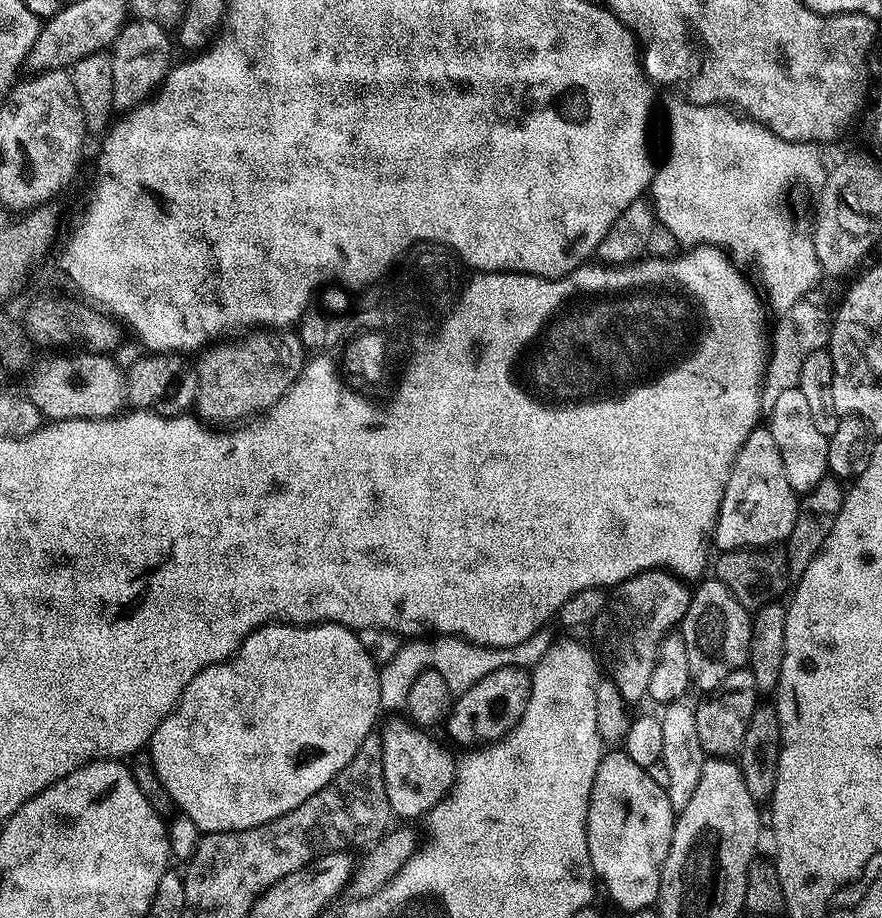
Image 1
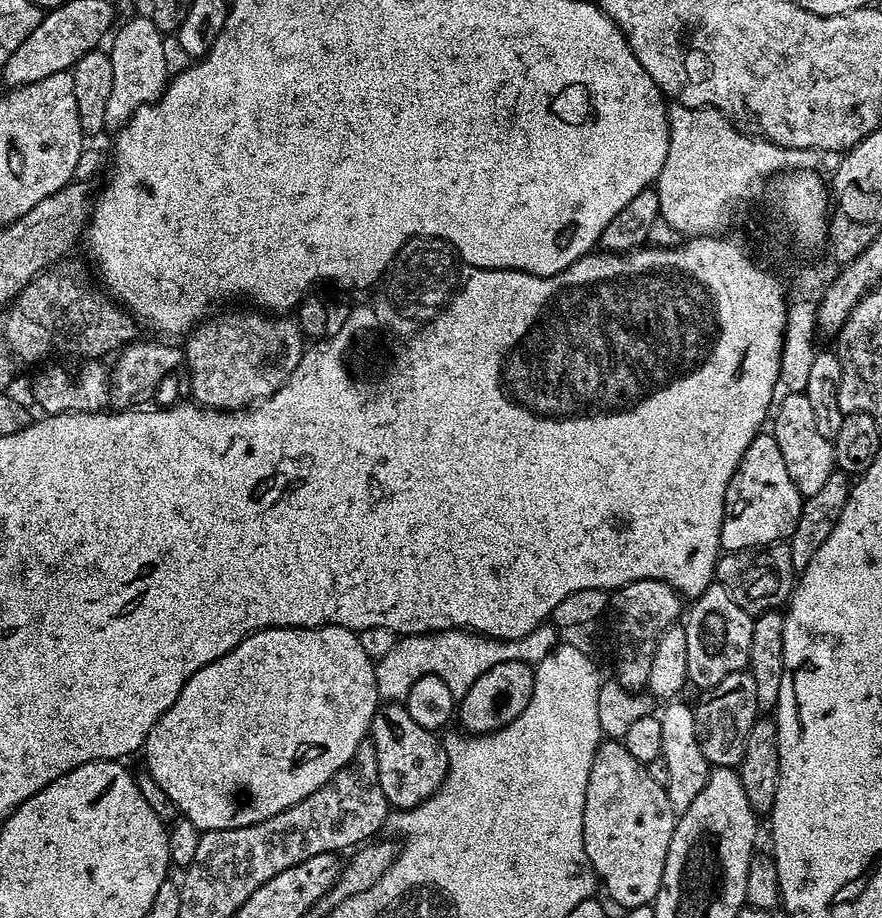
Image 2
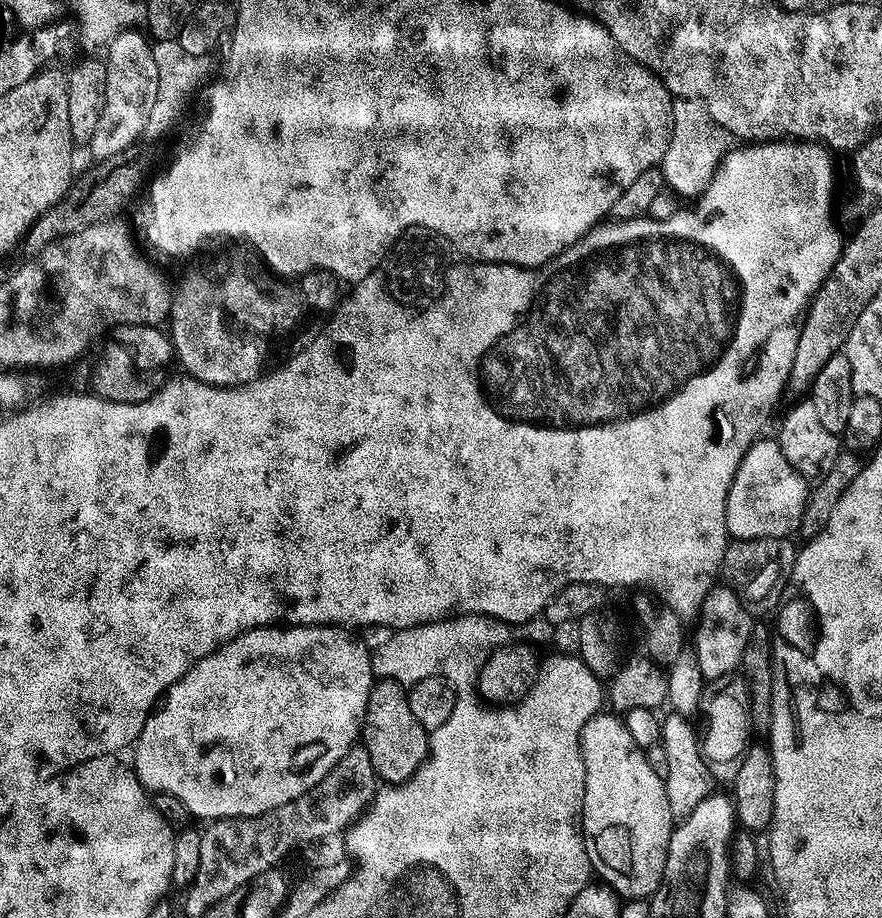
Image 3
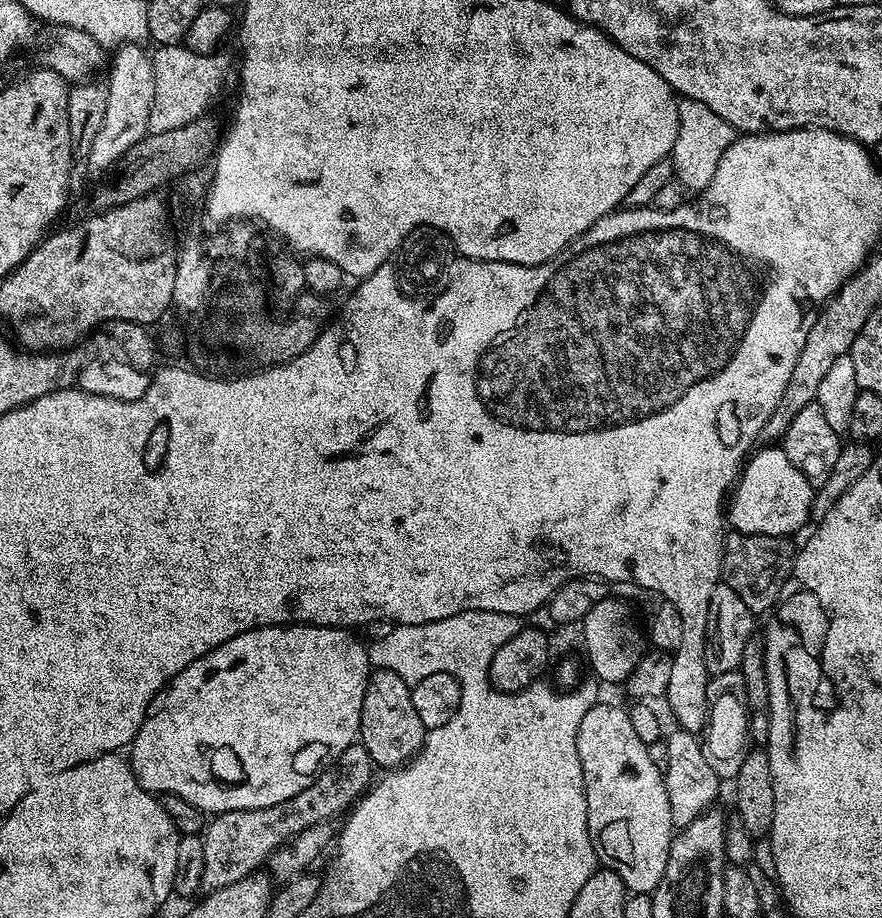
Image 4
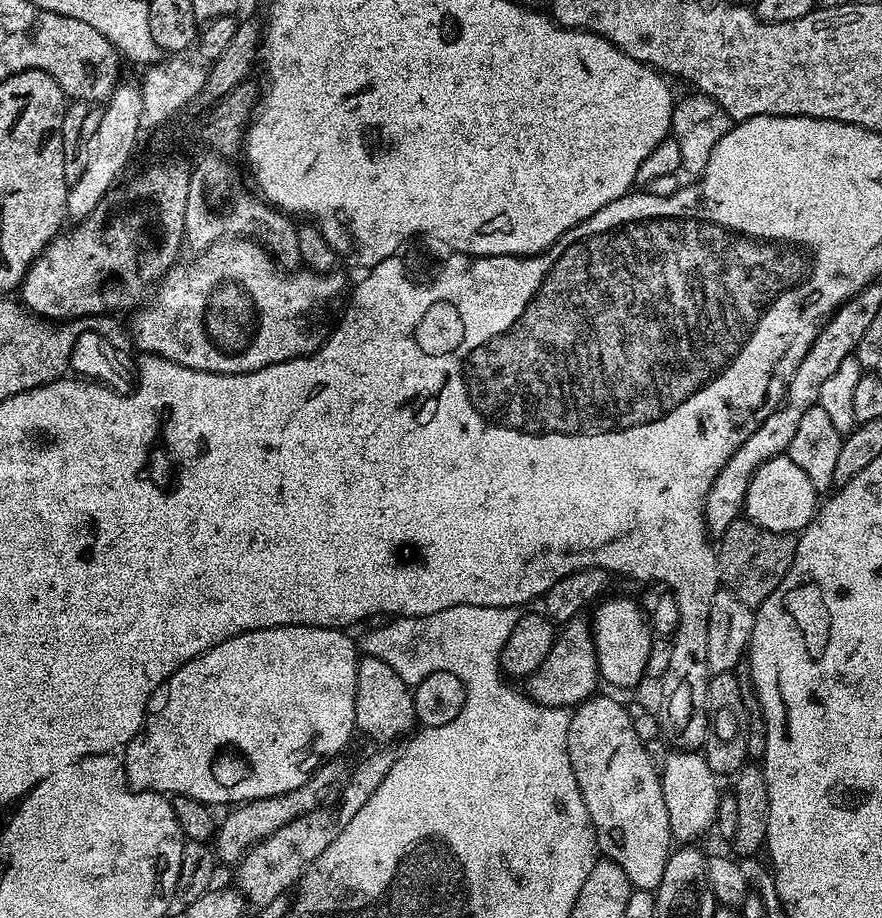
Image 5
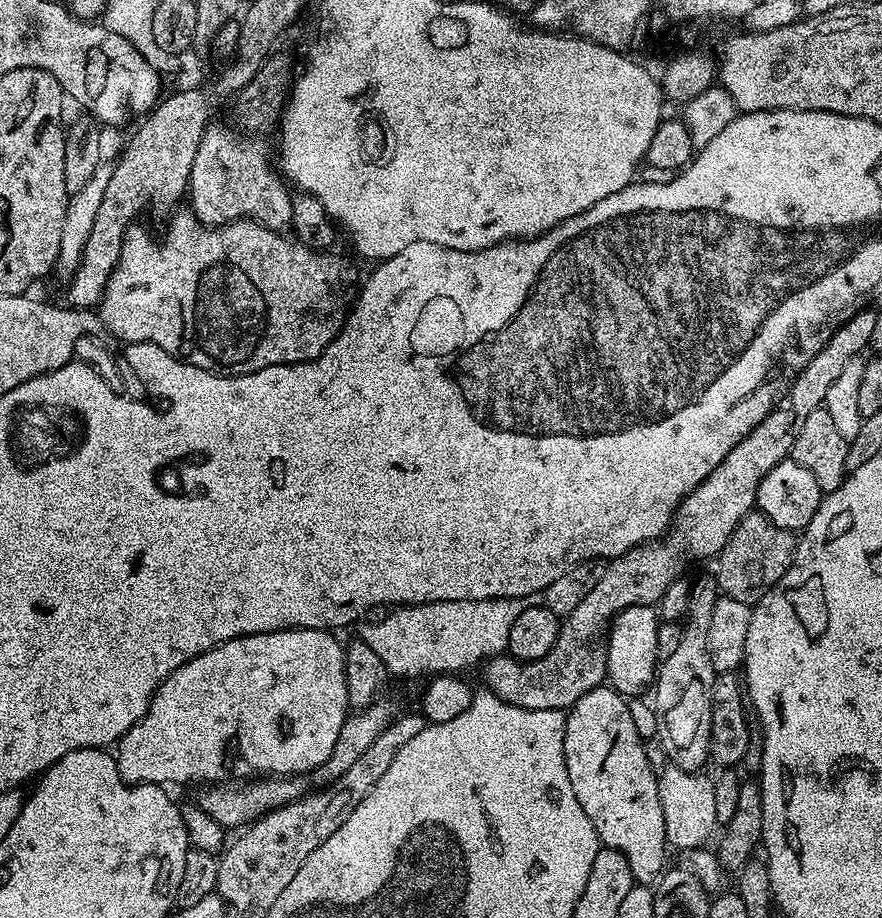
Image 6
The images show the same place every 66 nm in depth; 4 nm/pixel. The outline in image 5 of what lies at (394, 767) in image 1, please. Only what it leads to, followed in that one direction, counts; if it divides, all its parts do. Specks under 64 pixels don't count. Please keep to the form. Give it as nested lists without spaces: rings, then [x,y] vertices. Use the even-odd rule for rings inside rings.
[[[365,654],[358,659],[354,714],[359,735],[377,740],[375,743],[380,746],[391,745],[391,740],[396,740],[399,736],[407,737],[418,724],[409,685],[404,684],[402,678],[386,662]]]

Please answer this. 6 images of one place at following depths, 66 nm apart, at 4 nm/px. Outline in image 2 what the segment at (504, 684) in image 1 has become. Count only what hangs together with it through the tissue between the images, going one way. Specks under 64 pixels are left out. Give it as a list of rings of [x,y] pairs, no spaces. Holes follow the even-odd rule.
[[[502,661],[482,673],[476,682],[470,686],[463,699],[458,704],[458,720],[465,733],[483,734],[495,732],[497,728],[514,722],[532,697],[536,674],[531,663],[526,661]]]

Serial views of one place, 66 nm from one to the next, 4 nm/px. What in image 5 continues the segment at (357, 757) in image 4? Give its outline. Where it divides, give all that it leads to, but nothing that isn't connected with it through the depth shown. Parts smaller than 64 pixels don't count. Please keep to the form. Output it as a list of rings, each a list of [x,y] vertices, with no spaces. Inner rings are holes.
[[[333,758],[325,762],[298,790],[290,790],[286,794],[278,794],[261,800],[249,800],[246,804],[237,804],[225,820],[219,821],[214,837],[214,853],[221,865],[239,864],[241,858],[247,854],[258,842],[262,842],[274,830],[282,830],[294,818],[306,815],[307,812],[317,812],[320,808],[327,808],[339,800],[342,790],[352,776],[353,765],[347,764],[344,758]]]

